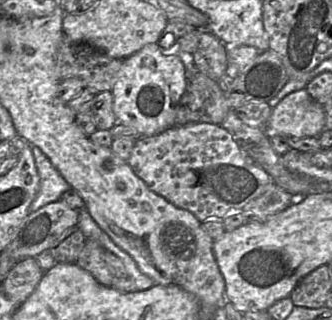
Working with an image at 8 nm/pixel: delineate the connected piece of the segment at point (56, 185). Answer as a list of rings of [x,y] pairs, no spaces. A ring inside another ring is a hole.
[[[32,146],[35,165],[40,177],[39,191],[29,205],[29,212],[34,212],[48,203],[58,201],[70,187],[48,157],[36,146]]]

